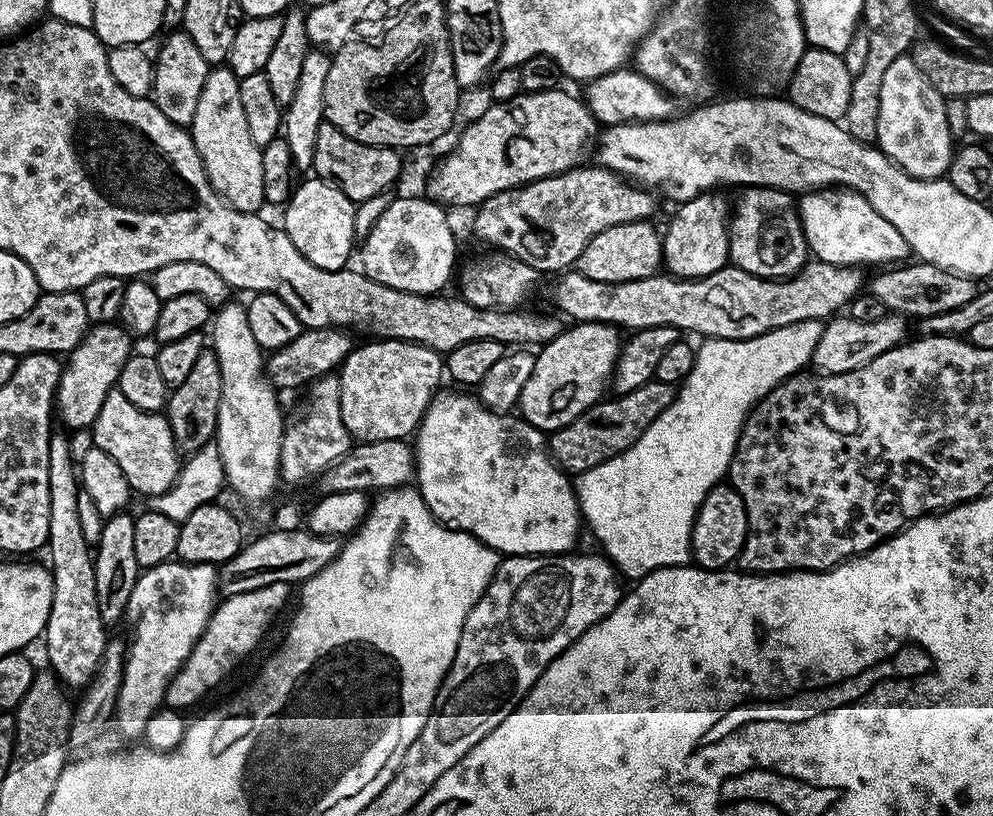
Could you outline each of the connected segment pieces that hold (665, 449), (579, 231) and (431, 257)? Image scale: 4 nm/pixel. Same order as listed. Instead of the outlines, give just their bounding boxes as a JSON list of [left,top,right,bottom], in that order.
[[574,320,824,582],[472,166,657,274],[360,196,456,294]]

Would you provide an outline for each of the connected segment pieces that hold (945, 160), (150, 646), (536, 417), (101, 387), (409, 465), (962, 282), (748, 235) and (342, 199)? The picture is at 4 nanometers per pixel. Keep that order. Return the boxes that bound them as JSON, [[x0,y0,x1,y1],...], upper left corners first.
[[876,55,954,180],[114,558,218,742],[518,322,622,434],[54,323,133,429],[318,439,416,494],[870,262,977,318],[728,187,810,278],[283,178,356,270]]

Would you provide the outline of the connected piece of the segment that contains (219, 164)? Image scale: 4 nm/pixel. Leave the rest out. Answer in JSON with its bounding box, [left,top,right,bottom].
[190,67,266,213]

